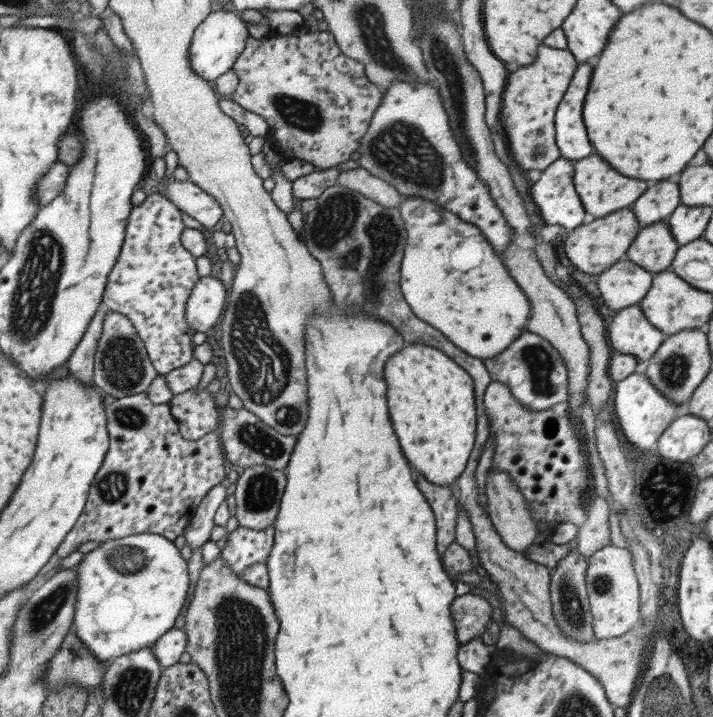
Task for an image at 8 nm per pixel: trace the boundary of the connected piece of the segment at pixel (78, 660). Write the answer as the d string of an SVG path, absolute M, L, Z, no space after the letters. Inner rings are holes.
M69 631L57 652L46 662L40 679L45 684L45 694L59 692L65 686L77 686L88 696L98 689L101 697L101 677L108 662L96 662L92 652Z

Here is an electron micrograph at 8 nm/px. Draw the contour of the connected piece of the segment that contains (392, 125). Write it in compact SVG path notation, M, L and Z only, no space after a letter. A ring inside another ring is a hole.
M393 82L381 97L364 135L359 142L359 150L356 150L359 153L356 160L359 167L392 186L401 196L418 196L423 200L436 202L443 210L457 215L461 221L476 226L492 246L493 252L502 256L506 246L510 244L514 228L507 226L507 220L501 218L501 211L497 210L490 197L486 182L462 159L461 150L457 148L457 142L449 128L437 86L433 82Z

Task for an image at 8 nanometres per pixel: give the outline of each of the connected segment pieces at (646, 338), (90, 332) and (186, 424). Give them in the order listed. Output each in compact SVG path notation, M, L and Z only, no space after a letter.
M637 304L617 310L605 329L611 351L630 354L638 362L648 360L665 337L647 322Z
M103 306L98 307L81 340L71 353L71 357L66 360L68 372L81 384L92 384L92 359L97 348L97 338L101 334L101 323L105 313L106 309Z
M195 386L181 394L172 395L168 402L170 413L185 440L197 440L219 426L219 407L213 401L214 398L205 389L197 392Z

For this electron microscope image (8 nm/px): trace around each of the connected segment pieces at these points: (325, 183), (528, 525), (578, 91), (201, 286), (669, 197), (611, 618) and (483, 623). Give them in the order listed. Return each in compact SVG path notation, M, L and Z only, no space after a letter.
M331 166L328 169L313 170L311 173L292 180L291 194L300 199L316 199L326 188L336 182L339 169Z
M490 466L486 472L484 495L486 496L486 512L495 532L511 550L519 551L524 555L526 548L533 540L539 540L540 535L531 513L526 508L523 495L516 489L509 474L505 471L494 471Z
M586 61L577 66L567 92L555 110L554 142L560 156L572 162L591 155L591 144L581 120L581 104L592 74L589 64Z
M199 277L189 291L184 306L186 323L194 332L205 333L219 320L226 303L225 288L219 279Z
M657 182L632 202L630 208L641 228L665 221L679 204L677 184Z
M607 545L587 557L585 588L589 612L593 618L593 634L597 639L608 639L625 634L640 621L639 592L628 549Z
M471 594L457 596L451 601L449 615L455 627L455 638L459 643L470 641L474 636L483 634L492 618L489 603Z

